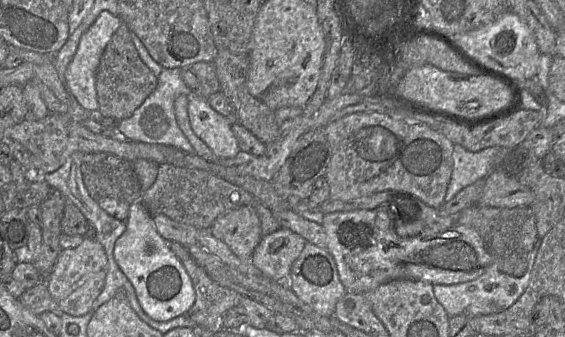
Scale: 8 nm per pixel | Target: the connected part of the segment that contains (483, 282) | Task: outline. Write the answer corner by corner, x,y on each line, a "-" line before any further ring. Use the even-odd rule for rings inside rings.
537,238
534,249
528,261
528,268
522,277
513,277
498,270
491,264
486,271
477,279
465,283
454,285
433,285
434,296
437,301
443,306
449,317
457,316
466,312
466,309
472,304
495,304
503,310
512,306
527,289
534,263
536,261
536,251
542,245
543,239

